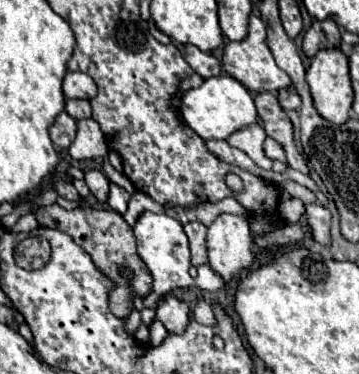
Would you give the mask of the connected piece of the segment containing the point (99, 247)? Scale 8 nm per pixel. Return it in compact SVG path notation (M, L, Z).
M51 204L41 206L35 212L35 216L39 220L39 226L57 228L69 234L85 252L89 252L95 266L101 268L115 282L115 290L109 296L109 308L115 316L127 318L131 312L131 296L143 298L151 290L151 274L135 250L133 228L115 210L95 210L95 208L63 210L59 204Z

